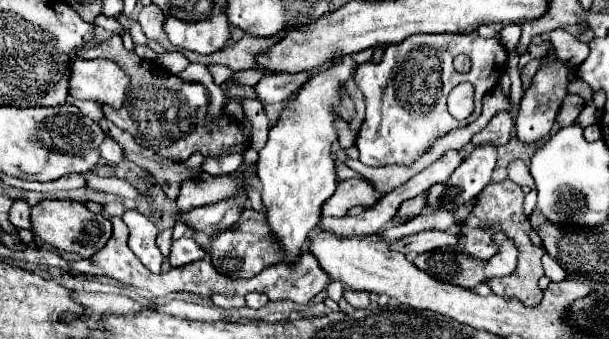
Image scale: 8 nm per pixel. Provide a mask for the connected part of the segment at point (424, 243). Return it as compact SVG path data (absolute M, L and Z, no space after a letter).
M429 229L429 231L421 231L417 235L409 235L403 237L395 243L391 243L391 249L395 251L405 251L405 255L409 259L413 259L415 255L427 253L431 249L437 247L447 247L447 245L457 245L461 239L459 233L449 233L449 231L437 231L437 229Z

